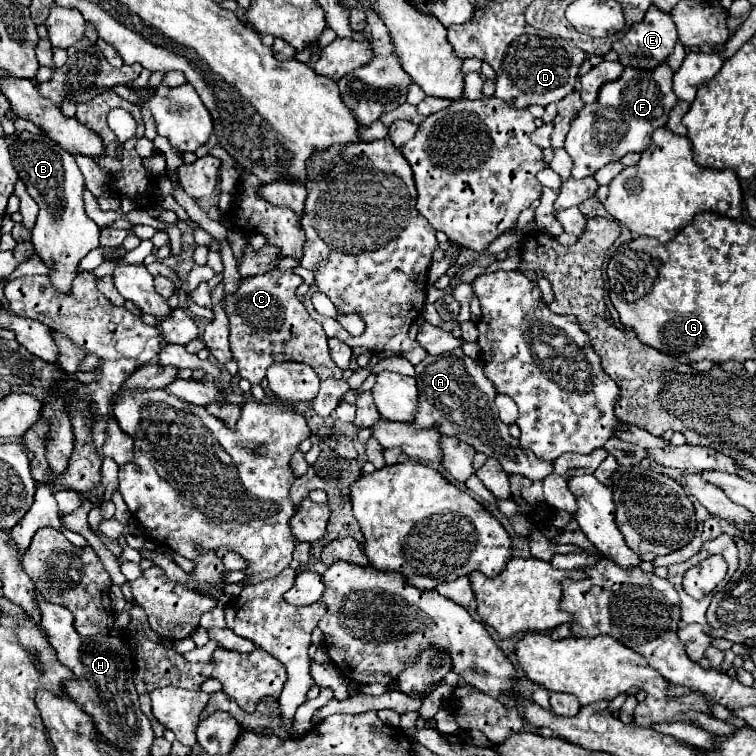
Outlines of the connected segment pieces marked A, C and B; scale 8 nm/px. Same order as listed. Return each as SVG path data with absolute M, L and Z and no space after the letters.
M457 348L447 354L427 356L417 370L417 388L419 388L419 410L417 426L419 428L437 428L445 436L453 436L461 442L467 442L477 452L483 452L487 458L501 462L507 474L521 474L529 480L543 480L553 472L553 462L537 460L533 452L525 452L519 446L519 440L509 434L509 428L499 420L495 400L495 386L483 372L481 360L469 358L463 348Z
M269 270L261 276L251 276L243 278L239 282L239 288L233 294L225 296L225 312L229 318L229 328L231 328L231 352L233 358L239 364L239 376L249 380L251 384L259 384L265 378L265 370L271 364L293 360L293 362L303 362L311 366L321 380L325 378L341 378L343 370L333 364L333 358L329 356L329 346L327 346L327 336L323 328L307 314L305 306L297 300L297 288L301 286L303 278L293 274L291 270Z
M19 132L11 140L9 152L13 168L39 204L39 214L31 238L35 252L53 268L53 274L49 276L53 286L57 286L59 292L69 292L73 276L79 274L79 260L99 246L99 226L85 212L83 174L75 162L75 156L69 156L69 152L65 152L45 134Z

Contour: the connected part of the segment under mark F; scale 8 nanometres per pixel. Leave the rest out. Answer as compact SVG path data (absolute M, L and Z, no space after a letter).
M661 62L653 70L639 70L627 66L621 80L605 82L599 90L597 102L585 104L571 122L571 130L565 138L565 150L573 160L573 178L593 176L609 162L621 160L629 152L645 152L651 144L651 134L669 120L669 112L677 104L677 96L671 88L673 70L667 62Z

